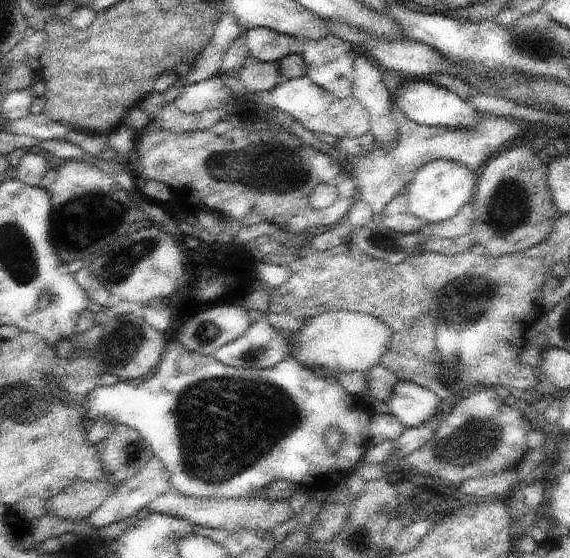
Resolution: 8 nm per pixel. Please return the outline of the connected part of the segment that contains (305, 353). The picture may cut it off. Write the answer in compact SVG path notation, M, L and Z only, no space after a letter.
M342 309L309 318L297 333L289 335L288 338L291 356L309 369L326 368L330 375L351 373L354 371L368 374L369 370L372 370L372 367L381 363L381 358L387 351L393 334L390 327L384 321L378 320L371 314Z

